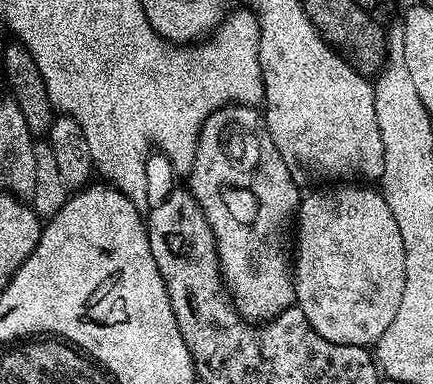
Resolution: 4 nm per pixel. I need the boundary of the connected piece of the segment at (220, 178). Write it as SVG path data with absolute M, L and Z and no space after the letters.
M225 105L221 108L219 120L221 126L217 133L210 127L201 130L193 167L187 174L187 188L199 203L215 235L221 280L225 282L233 308L250 323L264 323L279 316L295 301L295 218L303 193L297 190L300 188L291 171L287 171L287 163L283 163L283 155L279 155L279 147L275 147L275 139L271 139L265 114L260 108Z

